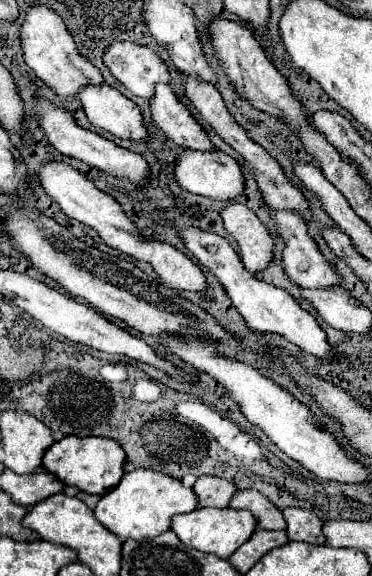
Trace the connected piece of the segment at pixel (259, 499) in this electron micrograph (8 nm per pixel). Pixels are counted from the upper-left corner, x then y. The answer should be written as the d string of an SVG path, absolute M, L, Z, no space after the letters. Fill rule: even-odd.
M237 490L231 498L231 508L235 510L249 510L255 520L257 520L257 526L259 528L265 528L265 530L285 530L285 518L281 514L281 510L271 504L261 492L257 490Z

